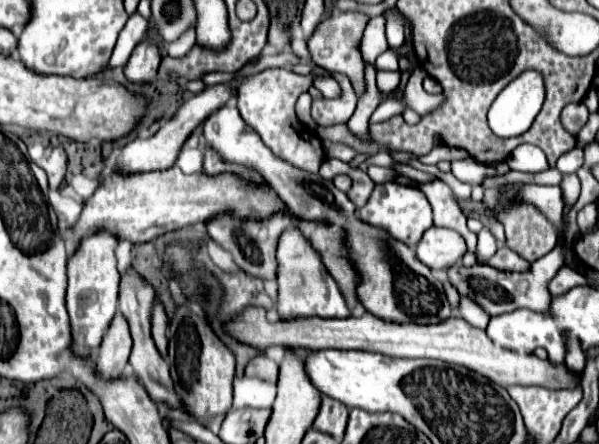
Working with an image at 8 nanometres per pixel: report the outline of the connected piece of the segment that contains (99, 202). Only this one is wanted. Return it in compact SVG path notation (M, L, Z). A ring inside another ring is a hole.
M170 167L164 171L150 171L150 173L108 173L100 185L96 187L94 195L84 201L84 209L78 217L78 221L72 227L74 233L74 251L86 239L88 235L108 231L118 241L126 239L132 245L142 245L150 241L156 235L164 235L168 231L176 231L194 223L206 223L212 215L218 215L220 211L234 211L242 219L262 219L264 215L270 215L272 211L286 211L286 205L278 199L278 195L272 189L266 187L250 187L244 181L240 181L236 175L216 175L208 177L204 173L192 173L184 175L178 167Z

